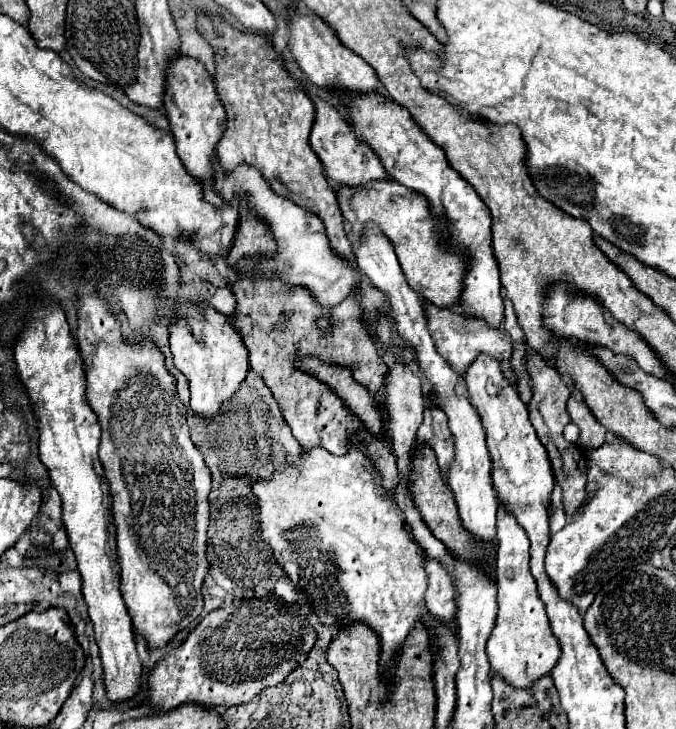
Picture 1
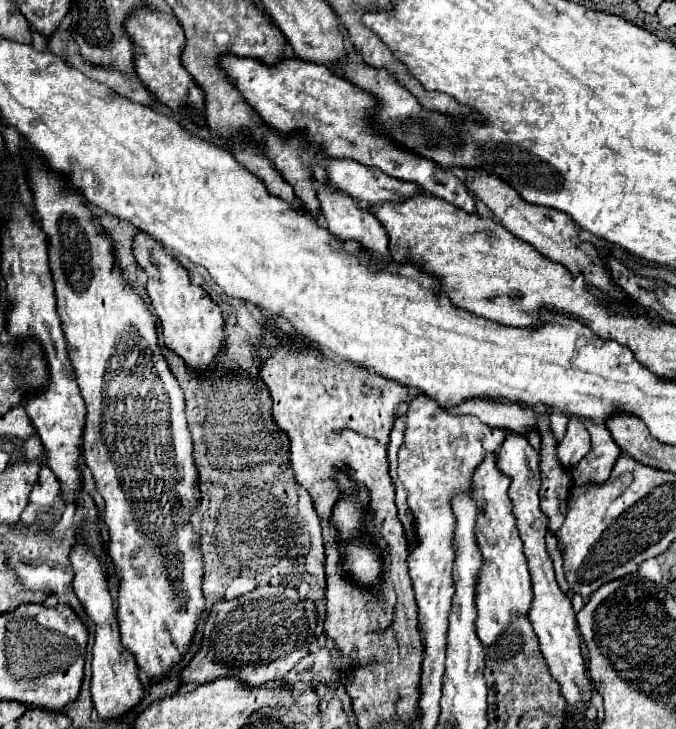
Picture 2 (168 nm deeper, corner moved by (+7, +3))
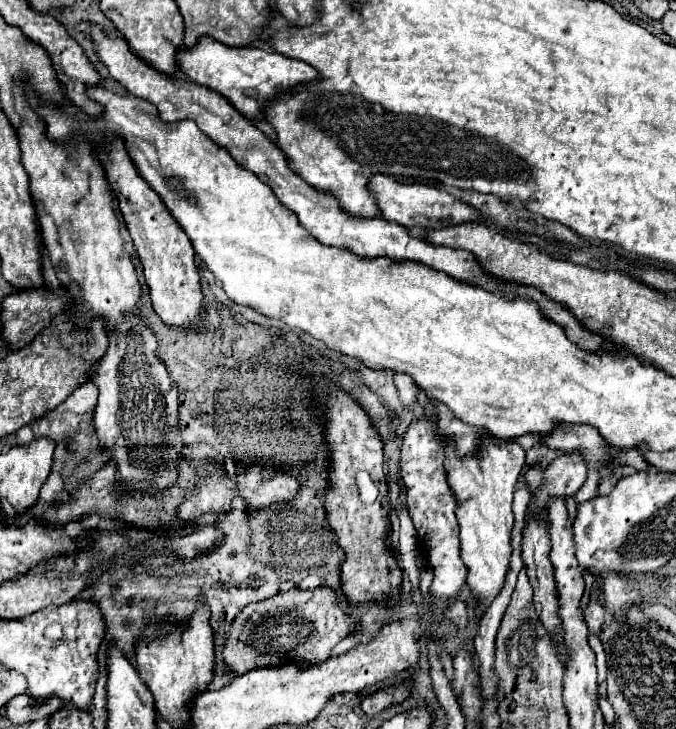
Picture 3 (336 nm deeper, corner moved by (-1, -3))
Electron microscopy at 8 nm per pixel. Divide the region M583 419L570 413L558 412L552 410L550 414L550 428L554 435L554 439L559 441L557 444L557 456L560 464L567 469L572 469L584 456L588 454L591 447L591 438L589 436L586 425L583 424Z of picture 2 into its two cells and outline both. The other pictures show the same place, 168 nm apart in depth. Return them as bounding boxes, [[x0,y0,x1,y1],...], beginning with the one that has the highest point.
[[550,410,568,441],[557,413,591,469]]

